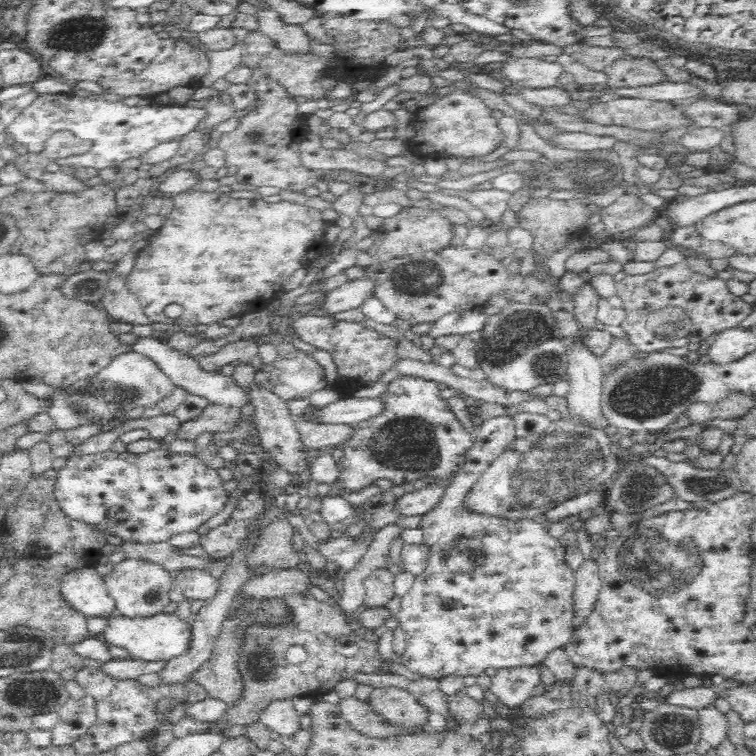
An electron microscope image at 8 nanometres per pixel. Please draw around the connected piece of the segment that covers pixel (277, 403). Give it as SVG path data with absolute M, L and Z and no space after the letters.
M255 384L252 385L252 390L249 393L250 401L255 408L256 419L258 419L258 429L261 432L260 449L263 449L268 457L286 472L300 474L304 470L308 470L308 466L311 466L310 449L304 445L300 432L290 417L286 401L282 400L278 394L255 388Z

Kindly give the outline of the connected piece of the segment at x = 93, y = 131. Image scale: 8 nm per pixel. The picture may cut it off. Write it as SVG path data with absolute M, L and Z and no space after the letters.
M66 93L38 95L37 98L14 119L12 124L8 126L5 132L14 136L14 140L26 144L29 152L33 154L40 154L44 150L47 139L58 130L69 130L75 136L90 140L92 148L89 152L81 156L71 156L68 158L58 158L55 160L56 164L62 166L75 167L91 167L96 170L98 168L107 168L108 166L120 166L123 164L122 160L128 158L139 158L142 152L146 152L151 148L156 147L162 142L172 140L180 140L186 134L190 134L192 130L202 129L204 118L208 116L206 107L187 107L185 105L145 105L141 107L128 106L123 102L108 102L100 95L92 95L88 98L80 98L71 96Z

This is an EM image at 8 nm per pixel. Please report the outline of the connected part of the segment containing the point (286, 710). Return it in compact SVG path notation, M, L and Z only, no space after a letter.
M290 699L272 702L259 716L262 723L270 732L281 738L291 737L301 729L301 716L294 709Z

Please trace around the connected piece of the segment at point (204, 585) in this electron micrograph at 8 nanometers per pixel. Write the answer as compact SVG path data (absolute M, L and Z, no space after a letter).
M180 570L174 575L178 588L181 588L183 595L190 600L208 600L220 590L219 579L201 570Z

